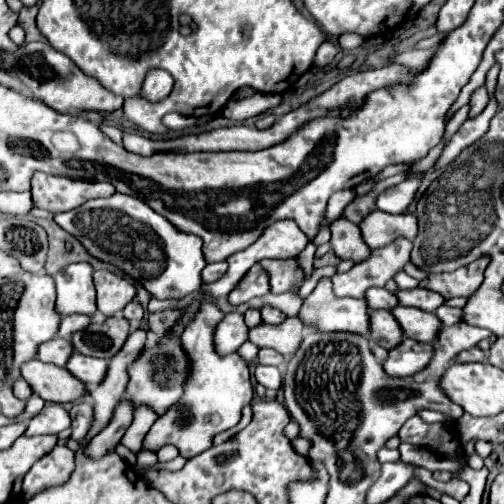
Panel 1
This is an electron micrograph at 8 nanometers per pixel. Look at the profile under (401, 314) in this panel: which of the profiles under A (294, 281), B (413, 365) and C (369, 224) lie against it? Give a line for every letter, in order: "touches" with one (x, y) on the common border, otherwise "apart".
A: apart
B: touches (417, 340)
C: apart

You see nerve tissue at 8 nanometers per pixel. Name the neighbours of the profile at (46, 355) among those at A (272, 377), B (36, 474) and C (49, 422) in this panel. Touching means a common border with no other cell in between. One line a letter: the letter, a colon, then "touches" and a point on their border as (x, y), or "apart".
A: apart
B: apart
C: apart

